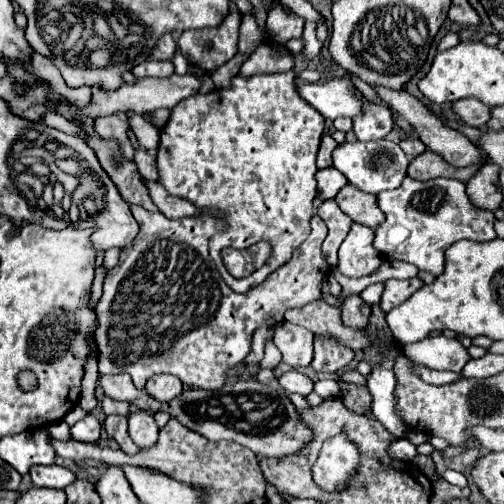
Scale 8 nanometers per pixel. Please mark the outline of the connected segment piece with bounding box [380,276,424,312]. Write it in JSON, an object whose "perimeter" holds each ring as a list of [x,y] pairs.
{"perimeter":[[[416,276],[410,280],[386,280],[384,282],[384,294],[380,300],[380,306],[384,312],[390,312],[394,306],[400,306],[404,300],[408,300],[420,286],[424,286],[424,282]]]}

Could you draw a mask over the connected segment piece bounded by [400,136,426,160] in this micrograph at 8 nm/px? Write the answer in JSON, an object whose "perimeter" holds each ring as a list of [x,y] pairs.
{"perimeter":[[[412,136],[412,138],[408,138],[408,140],[402,140],[402,142],[400,142],[400,148],[406,152],[406,156],[408,156],[410,160],[426,150],[424,142],[420,142],[416,136]]]}

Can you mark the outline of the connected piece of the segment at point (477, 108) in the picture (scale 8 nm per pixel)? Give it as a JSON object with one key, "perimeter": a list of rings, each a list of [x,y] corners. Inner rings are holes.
{"perimeter":[[[476,98],[458,100],[458,102],[454,102],[452,110],[464,124],[474,126],[474,128],[482,128],[490,120],[490,108]]]}

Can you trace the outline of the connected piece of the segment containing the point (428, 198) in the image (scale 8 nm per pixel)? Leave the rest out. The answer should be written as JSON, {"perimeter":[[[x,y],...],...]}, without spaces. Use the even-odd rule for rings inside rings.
{"perimeter":[[[404,178],[404,184],[396,190],[380,192],[378,204],[386,214],[386,220],[376,228],[374,246],[388,260],[404,260],[418,270],[426,270],[434,276],[444,272],[446,250],[462,240],[494,240],[494,212],[476,208],[466,194],[466,184],[454,178],[432,178],[426,182]]]}

